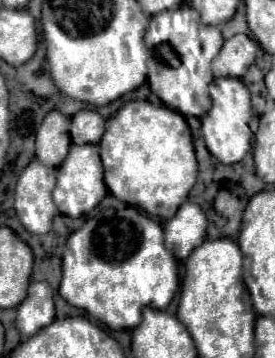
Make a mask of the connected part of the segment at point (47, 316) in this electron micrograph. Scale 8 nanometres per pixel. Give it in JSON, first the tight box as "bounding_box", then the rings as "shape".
{"bounding_box":[16,282,54,338],"shape":[[[32,282],[28,296],[18,306],[16,328],[24,338],[54,322],[54,290],[48,282]]]}

